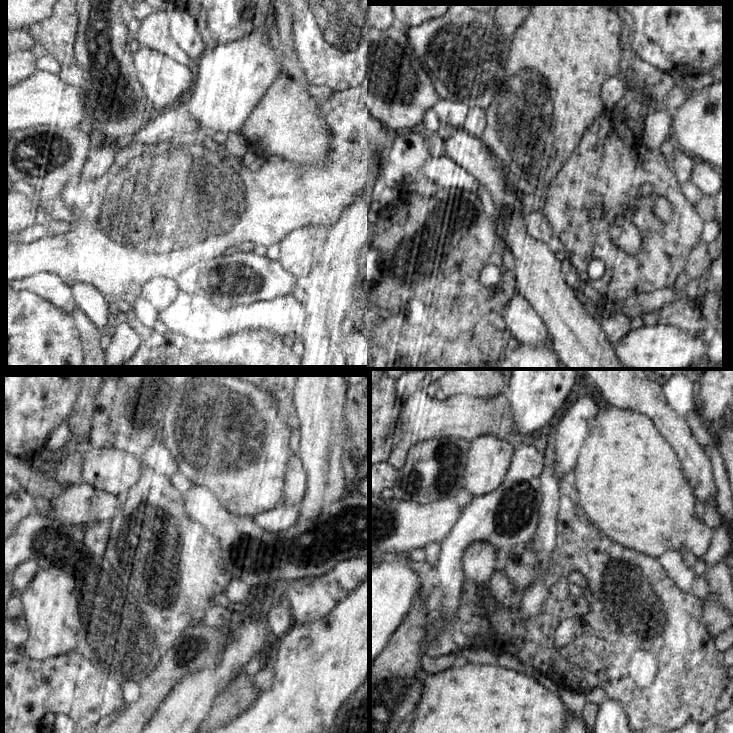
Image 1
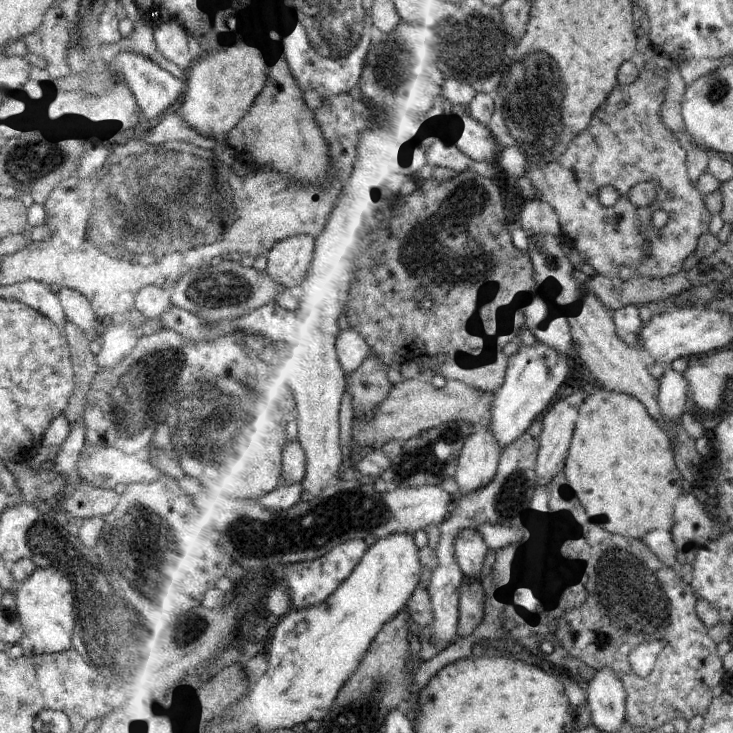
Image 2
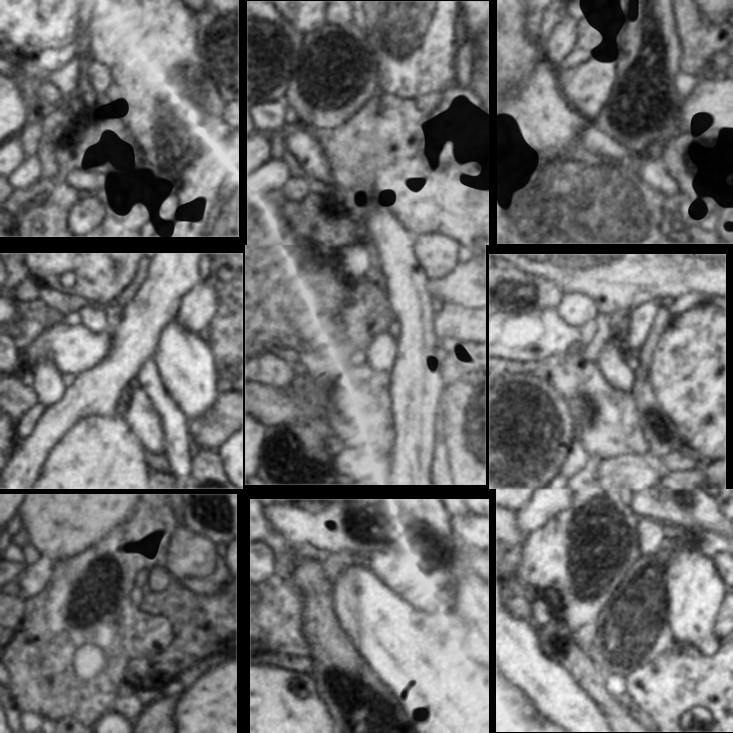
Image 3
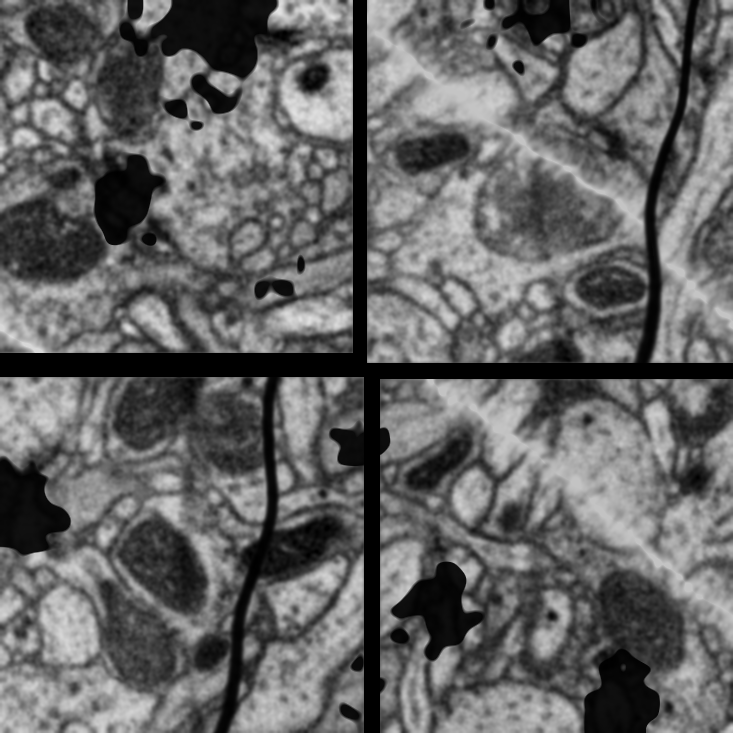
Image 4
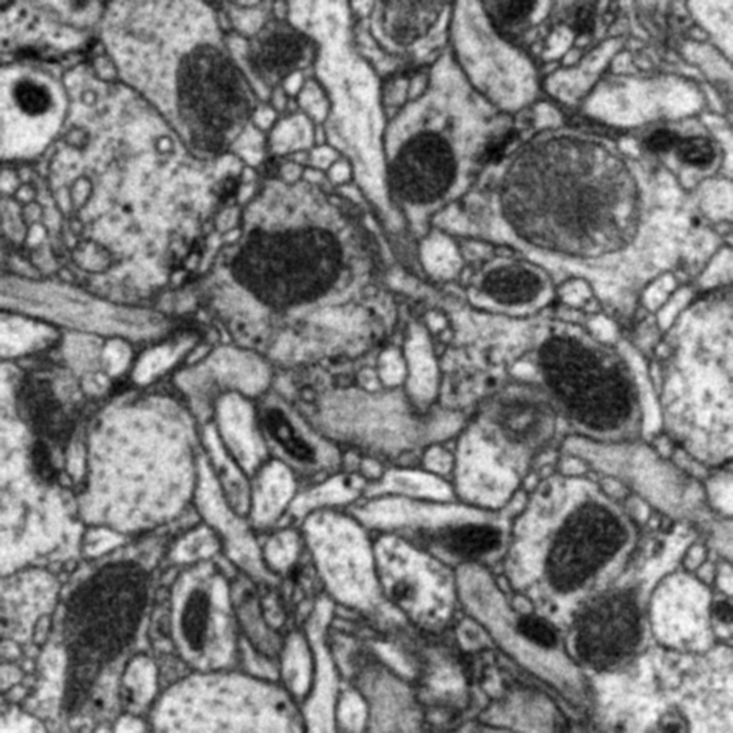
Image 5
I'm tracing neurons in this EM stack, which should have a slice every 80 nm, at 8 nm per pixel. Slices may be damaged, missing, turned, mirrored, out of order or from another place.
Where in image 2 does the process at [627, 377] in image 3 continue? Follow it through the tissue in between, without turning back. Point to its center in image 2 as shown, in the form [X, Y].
[117, 343]

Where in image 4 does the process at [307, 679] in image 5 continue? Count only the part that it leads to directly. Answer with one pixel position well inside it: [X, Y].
[446, 659]

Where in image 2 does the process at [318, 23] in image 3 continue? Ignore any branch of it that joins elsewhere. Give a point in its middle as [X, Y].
[415, 9]

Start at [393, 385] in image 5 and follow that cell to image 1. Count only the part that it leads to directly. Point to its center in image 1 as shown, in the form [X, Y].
[358, 354]

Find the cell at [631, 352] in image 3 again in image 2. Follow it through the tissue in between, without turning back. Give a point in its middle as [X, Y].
[78, 310]

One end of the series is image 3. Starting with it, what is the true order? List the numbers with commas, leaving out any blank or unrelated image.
3, 1, 2, 4, 5

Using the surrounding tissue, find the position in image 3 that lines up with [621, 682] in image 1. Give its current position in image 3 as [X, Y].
[106, 679]

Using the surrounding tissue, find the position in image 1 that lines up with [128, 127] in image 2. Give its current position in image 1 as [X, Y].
[139, 118]

